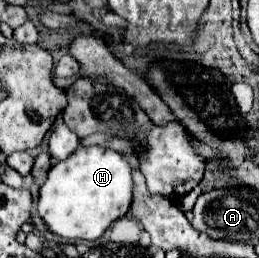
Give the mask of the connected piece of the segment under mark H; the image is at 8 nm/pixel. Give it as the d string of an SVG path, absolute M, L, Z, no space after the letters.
M65 123L53 127L49 137L49 155L57 163L53 163L45 183L39 189L37 211L51 233L65 239L95 241L113 221L123 217L131 207L131 165L123 159L121 153L113 149L77 147L79 137Z

